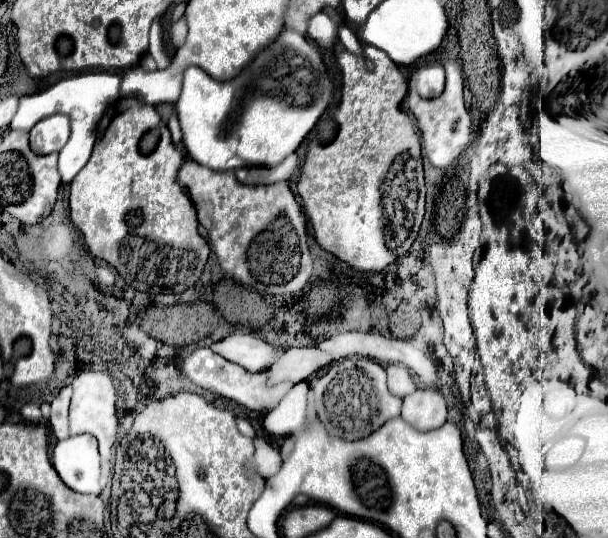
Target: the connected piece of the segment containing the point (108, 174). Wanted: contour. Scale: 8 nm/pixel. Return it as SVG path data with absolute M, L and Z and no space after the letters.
M121 99L113 107L107 127L105 121L101 121L99 127L103 129L97 131L89 163L71 181L71 221L83 233L89 251L113 265L133 289L149 295L187 291L201 277L209 257L209 245L199 235L197 213L191 199L177 183L177 171L183 163L183 155L173 145L167 125L161 123L161 117L151 105L141 105L135 99Z

